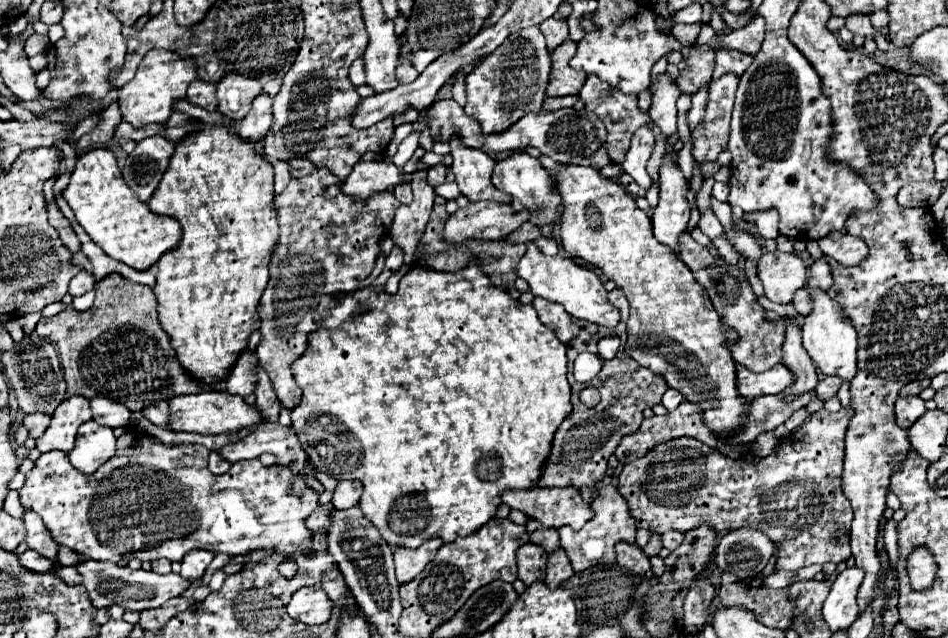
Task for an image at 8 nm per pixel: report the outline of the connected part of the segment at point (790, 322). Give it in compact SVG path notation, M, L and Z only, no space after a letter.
M783 317L785 321L785 341L783 341L783 363L793 369L795 383L791 389L785 393L789 395L799 395L805 391L813 391L815 385L819 383L817 379L817 369L813 367L811 357L805 353L801 345L801 331L795 319Z

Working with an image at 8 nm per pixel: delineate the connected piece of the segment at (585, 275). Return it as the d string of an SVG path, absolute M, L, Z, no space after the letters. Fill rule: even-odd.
M531 241L527 243L527 253L517 263L517 275L529 283L529 289L533 295L561 303L569 315L575 315L579 319L605 325L605 327L615 327L619 323L619 311L607 301L607 291L601 279L591 269L585 269L573 263L569 257L563 257L563 255L547 257Z

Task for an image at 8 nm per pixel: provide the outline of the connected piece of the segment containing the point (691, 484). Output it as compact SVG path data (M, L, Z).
M843 407L839 409L837 413L827 413L825 409L817 411L811 415L809 421L805 421L797 431L793 431L789 437L783 437L777 445L777 449L769 455L769 457L763 457L761 461L741 461L741 459L731 459L727 455L723 455L721 451L713 449L713 447L707 447L703 445L701 441L693 439L693 437L677 437L673 441L665 441L661 445L655 445L651 453L645 453L645 457L639 457L631 463L624 465L621 474L619 475L619 493L627 499L629 503L629 509L631 509L631 515L635 517L637 521L637 527L643 527L643 529L649 529L651 533L665 533L669 529L675 529L675 531L681 531L681 533L687 533L689 529L695 529L697 525L711 525L717 533L727 533L727 531L733 531L733 529L739 529L739 527L751 527L751 529L759 529L761 527L761 533L769 535L769 539L779 547L779 553L777 553L777 569L787 569L787 571L797 571L801 567L807 567L807 565L823 565L827 561L833 561L833 563L841 563L845 559L849 559L851 555L851 549L849 549L849 529L851 529L851 519L853 519L853 511L851 511L851 505L849 505L849 499L845 497L843 493L843 439L845 439L845 431L849 427L849 421L853 419L853 409L851 407Z

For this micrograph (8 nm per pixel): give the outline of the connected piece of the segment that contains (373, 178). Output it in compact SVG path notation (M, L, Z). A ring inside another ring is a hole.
M361 161L343 183L343 193L367 199L375 191L385 191L401 183L401 171L389 161Z

